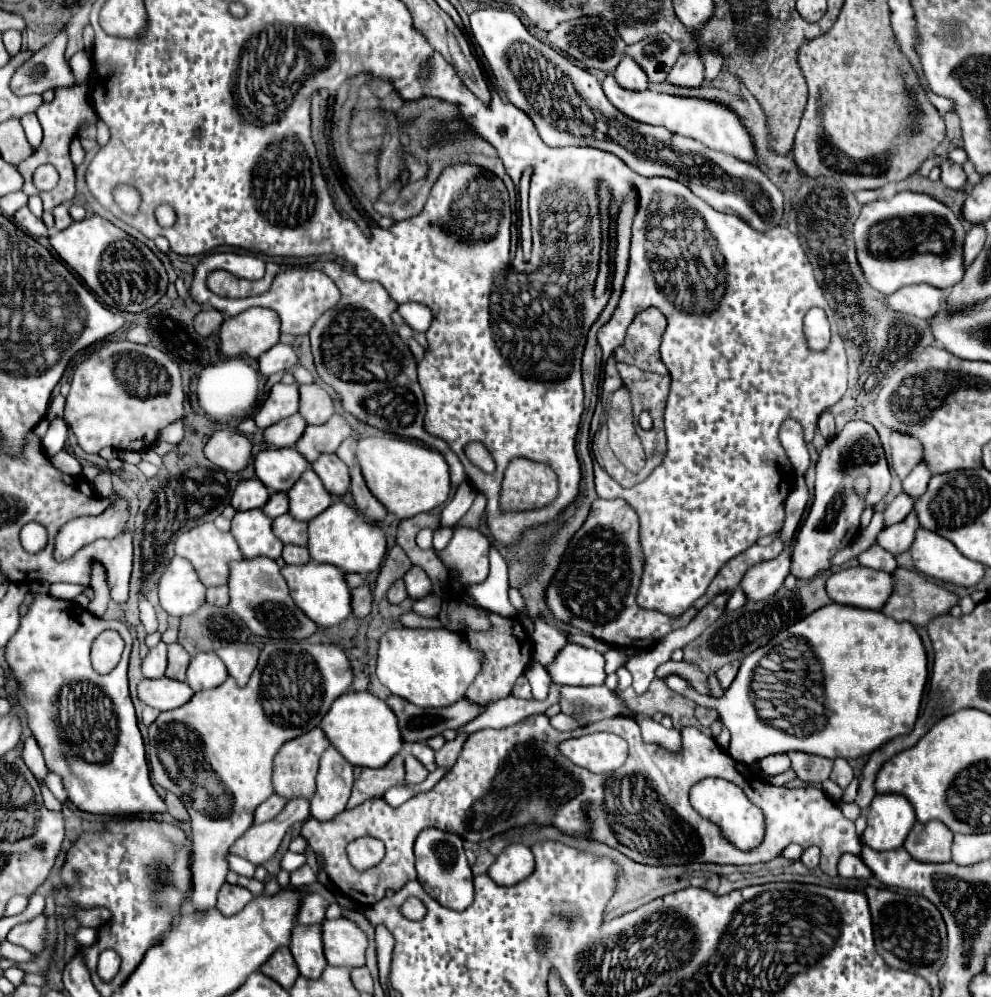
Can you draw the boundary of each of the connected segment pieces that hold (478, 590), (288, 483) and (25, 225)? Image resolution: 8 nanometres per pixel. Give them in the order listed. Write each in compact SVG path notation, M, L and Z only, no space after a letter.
M491 543L489 551L490 575L484 583L474 585L470 589L476 603L480 603L484 609L492 609L498 615L510 613L516 615L516 609L512 607L508 599L508 569L506 561L499 553L499 550Z
M294 447L264 449L254 459L256 477L270 491L288 491L310 465Z
M22 207L22 209L14 215L14 221L16 221L16 225L18 225L22 231L26 231L26 233L32 235L32 237L48 237L48 229L46 229L44 221L38 219L38 217L34 217L28 207Z

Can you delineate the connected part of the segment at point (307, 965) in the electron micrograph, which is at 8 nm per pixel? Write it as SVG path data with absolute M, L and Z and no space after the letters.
M294 925L290 937L290 951L296 959L300 975L318 979L326 969L326 957L322 949L322 925Z

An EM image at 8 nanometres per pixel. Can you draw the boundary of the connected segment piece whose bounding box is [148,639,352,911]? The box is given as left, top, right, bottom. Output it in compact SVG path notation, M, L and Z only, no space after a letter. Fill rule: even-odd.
M280 639L268 643L260 651L258 667L254 669L248 685L242 689L232 677L228 677L220 687L198 691L194 697L178 709L160 713L160 717L148 729L148 755L156 759L150 761L150 771L154 781L166 791L178 795L190 813L192 827L192 903L196 911L208 911L216 907L216 893L226 881L228 863L226 855L232 843L252 827L256 807L266 801L272 789L272 759L278 749L298 737L318 727L322 717L328 713L332 701L348 691L352 685L352 669L344 651L336 645L312 645L308 641L288 641ZM212 771L212 789L206 789L206 773Z

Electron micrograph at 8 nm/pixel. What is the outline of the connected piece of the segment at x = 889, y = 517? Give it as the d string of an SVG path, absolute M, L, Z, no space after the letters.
M900 493L884 511L884 529L894 523L900 523L912 511L912 507L914 507L912 497L908 497L906 493Z

